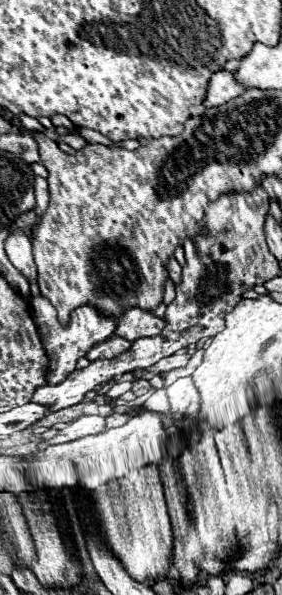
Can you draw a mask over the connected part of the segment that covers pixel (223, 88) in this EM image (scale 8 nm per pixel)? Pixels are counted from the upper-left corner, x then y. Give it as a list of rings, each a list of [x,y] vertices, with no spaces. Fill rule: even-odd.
[[[217,71],[211,75],[209,79],[209,87],[205,93],[205,107],[219,107],[225,105],[229,99],[239,97],[245,91],[245,87],[241,87],[231,73],[227,71]]]

